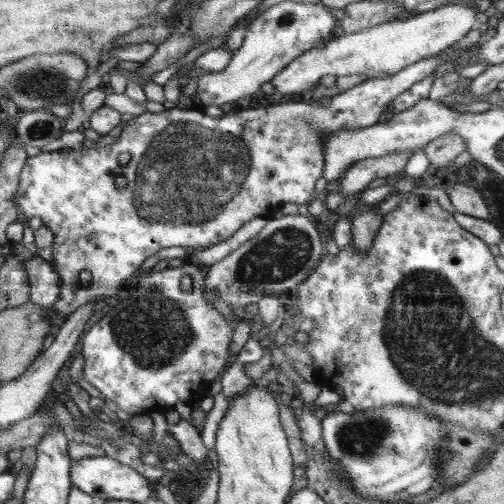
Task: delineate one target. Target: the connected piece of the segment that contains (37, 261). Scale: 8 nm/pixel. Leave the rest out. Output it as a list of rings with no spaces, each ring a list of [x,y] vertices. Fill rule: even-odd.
[[[40,257],[31,260],[19,258],[28,273],[29,301],[44,307],[52,306],[59,293],[59,277],[54,266]]]

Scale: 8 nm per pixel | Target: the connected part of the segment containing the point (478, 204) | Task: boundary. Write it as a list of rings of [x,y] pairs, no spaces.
[[[459,181],[453,183],[447,182],[445,186],[448,198],[452,201],[455,211],[480,219],[487,220],[489,218],[489,206],[478,189],[472,188],[466,183],[460,183]]]

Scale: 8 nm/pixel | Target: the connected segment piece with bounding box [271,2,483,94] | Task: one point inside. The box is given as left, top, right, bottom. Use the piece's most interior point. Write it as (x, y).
(383, 50)

